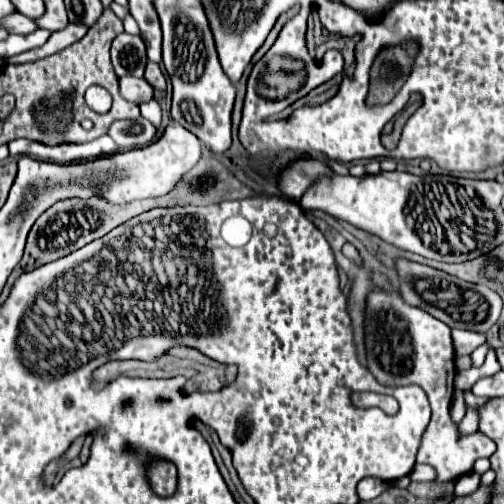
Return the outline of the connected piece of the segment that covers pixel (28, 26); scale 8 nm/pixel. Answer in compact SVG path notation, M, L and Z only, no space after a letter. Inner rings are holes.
M13 13L13 15L5 17L3 25L7 27L9 33L19 33L19 35L27 35L27 33L33 33L37 29L37 23L29 17L25 17L23 13Z

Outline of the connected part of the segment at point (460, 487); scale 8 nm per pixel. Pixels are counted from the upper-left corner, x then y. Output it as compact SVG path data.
M475 472L459 477L455 483L454 498L475 492L480 486L480 479L481 475Z

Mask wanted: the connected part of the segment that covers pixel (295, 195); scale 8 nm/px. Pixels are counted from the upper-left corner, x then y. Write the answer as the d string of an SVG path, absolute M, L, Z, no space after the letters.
M305 159L305 161L297 161L291 167L287 167L281 175L279 175L279 189L293 201L299 201L301 195L315 185L317 179L321 177L333 177L333 169L329 169L325 163L321 163L319 159Z

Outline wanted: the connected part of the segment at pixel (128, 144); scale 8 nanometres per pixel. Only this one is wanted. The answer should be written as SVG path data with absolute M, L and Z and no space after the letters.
M145 119L145 125L140 133L131 131L133 125L134 122L127 121L117 121L111 125L109 135L119 145L120 151L142 148L154 142L156 128L148 120Z

